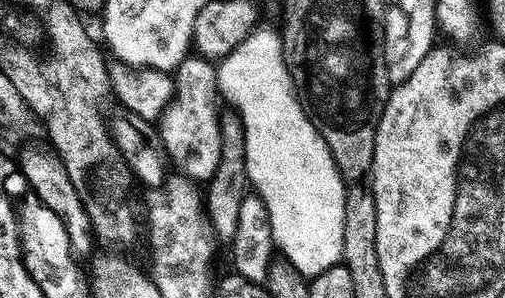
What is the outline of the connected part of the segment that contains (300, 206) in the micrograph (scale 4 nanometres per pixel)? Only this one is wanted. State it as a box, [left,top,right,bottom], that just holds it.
[217,26,347,278]

